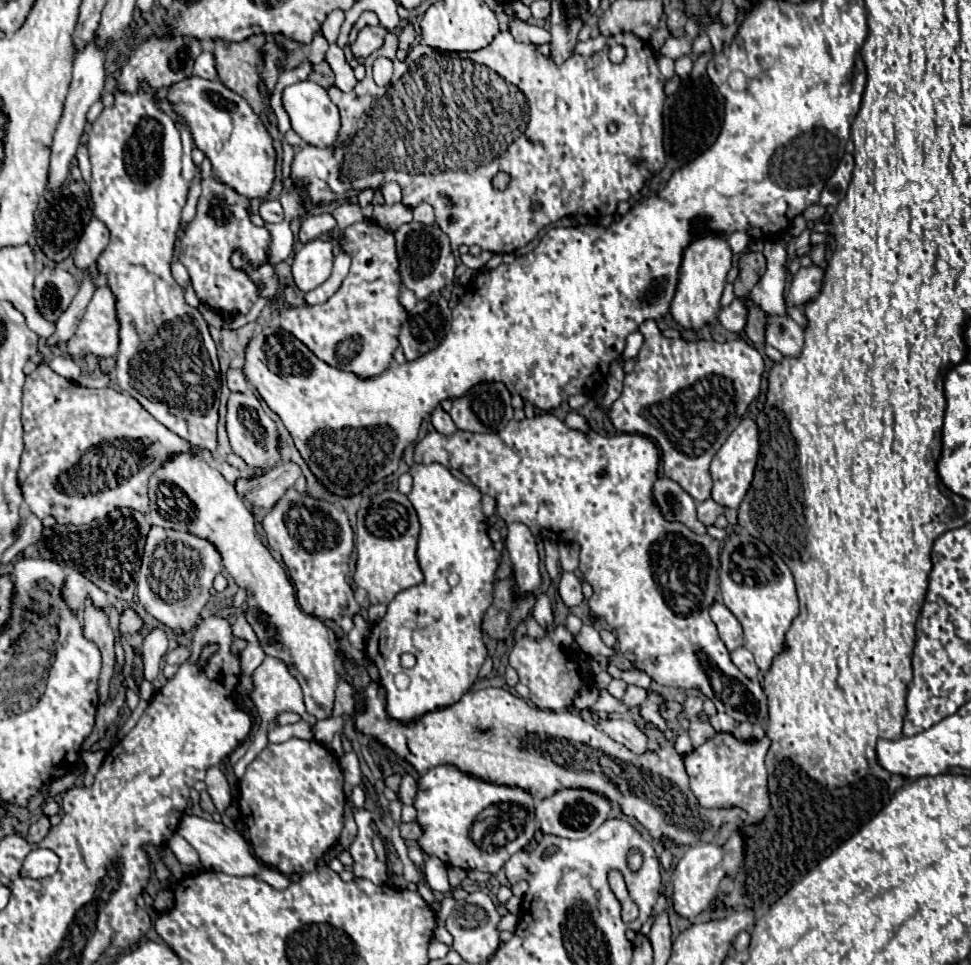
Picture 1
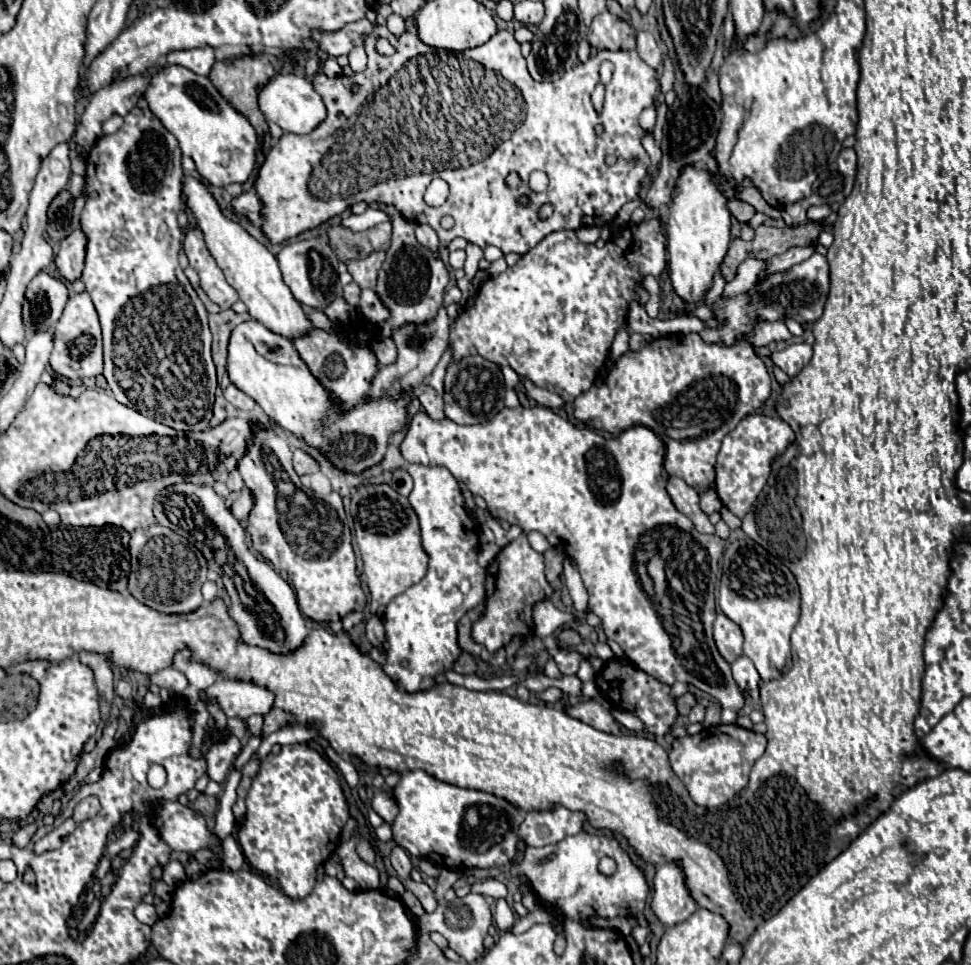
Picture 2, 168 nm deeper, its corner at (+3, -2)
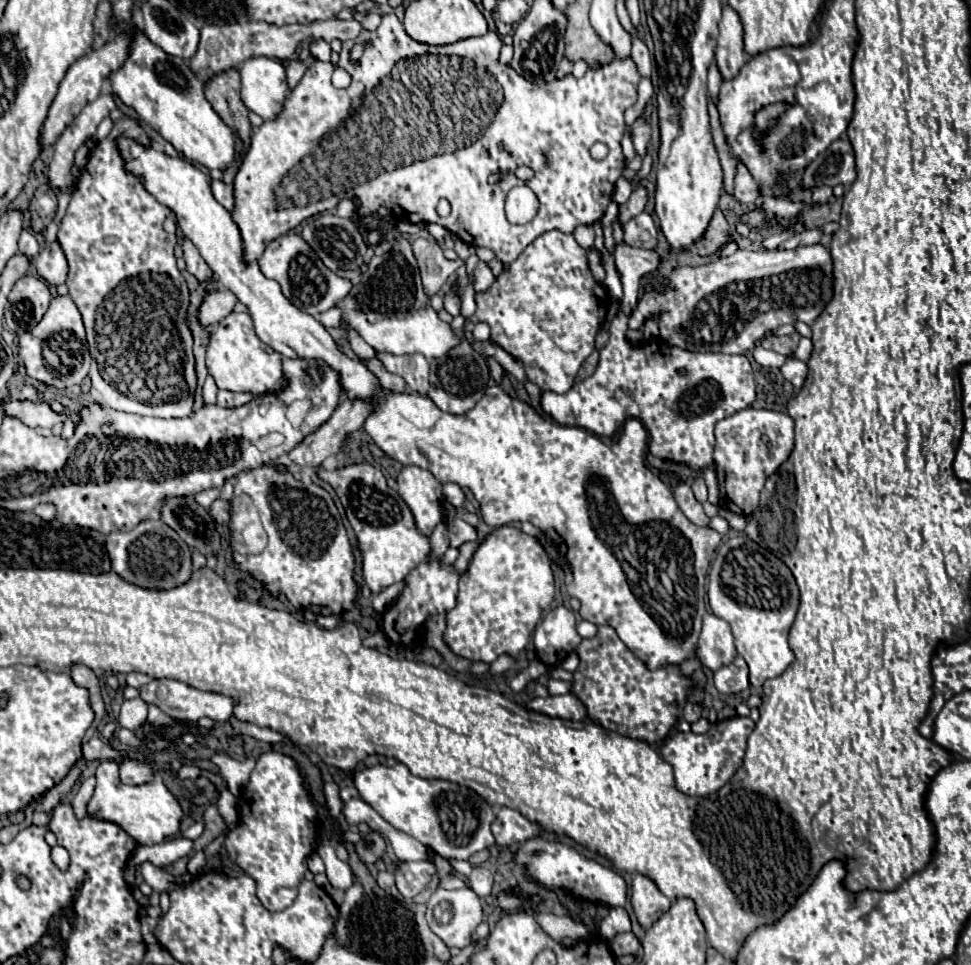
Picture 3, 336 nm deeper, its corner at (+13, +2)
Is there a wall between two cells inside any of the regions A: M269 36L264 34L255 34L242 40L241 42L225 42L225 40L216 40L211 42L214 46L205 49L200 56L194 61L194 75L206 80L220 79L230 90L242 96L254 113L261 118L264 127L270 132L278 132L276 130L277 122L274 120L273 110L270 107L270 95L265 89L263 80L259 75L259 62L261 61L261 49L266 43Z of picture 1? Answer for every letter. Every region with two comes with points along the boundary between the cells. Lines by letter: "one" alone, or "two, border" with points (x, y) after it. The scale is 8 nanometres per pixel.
A: two, border (211, 49), (215, 70), (219, 78)

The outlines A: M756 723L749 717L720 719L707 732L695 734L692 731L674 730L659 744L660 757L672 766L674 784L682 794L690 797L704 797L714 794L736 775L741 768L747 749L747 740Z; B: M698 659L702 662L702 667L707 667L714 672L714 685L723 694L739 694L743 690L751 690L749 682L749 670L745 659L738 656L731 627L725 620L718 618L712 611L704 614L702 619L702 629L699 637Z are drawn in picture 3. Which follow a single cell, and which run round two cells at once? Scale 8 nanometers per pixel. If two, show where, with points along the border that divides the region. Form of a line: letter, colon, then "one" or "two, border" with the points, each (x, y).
A: one
B: two, border (736, 654), (731, 661), (714, 672)

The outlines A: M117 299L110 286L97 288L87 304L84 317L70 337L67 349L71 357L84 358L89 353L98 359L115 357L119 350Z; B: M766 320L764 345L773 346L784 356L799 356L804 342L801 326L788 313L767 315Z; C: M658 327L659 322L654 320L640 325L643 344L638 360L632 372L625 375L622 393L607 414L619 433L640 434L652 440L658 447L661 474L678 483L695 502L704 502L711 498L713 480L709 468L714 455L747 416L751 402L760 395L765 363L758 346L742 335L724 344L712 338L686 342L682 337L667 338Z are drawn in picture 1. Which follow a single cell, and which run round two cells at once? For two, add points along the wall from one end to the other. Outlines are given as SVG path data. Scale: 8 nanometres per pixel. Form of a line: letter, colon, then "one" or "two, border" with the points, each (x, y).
A: one
B: one
C: one

